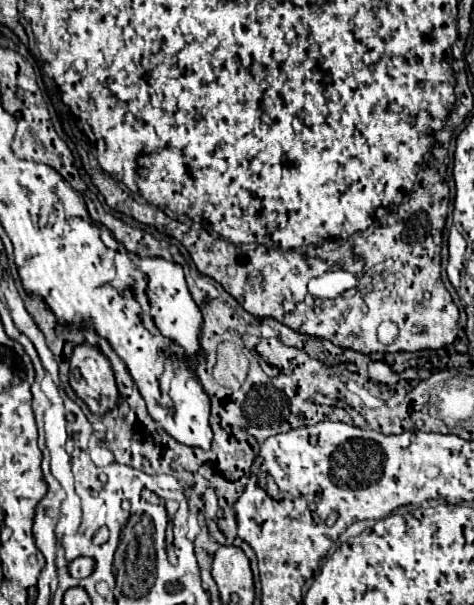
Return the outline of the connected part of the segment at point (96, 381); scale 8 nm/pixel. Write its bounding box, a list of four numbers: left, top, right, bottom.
[69,344,119,416]

